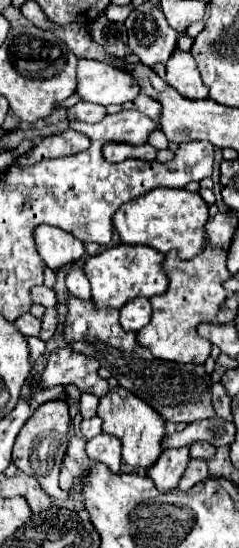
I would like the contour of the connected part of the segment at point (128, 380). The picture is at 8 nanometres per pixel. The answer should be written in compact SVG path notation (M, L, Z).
M69 295L67 305L69 305L69 313L67 313L67 321L65 321L65 341L75 351L95 357L101 363L101 367L107 367L113 373L113 377L119 379L119 385L123 389L131 391L133 395L143 399L147 405L151 405L165 421L193 423L199 419L215 417L213 403L211 403L211 375L205 371L203 365L193 365L193 363L183 365L183 363L171 363L171 361L163 361L163 359L153 357L147 347L139 347L137 335L133 331L127 331L127 333L123 331L123 327L119 325L119 311L97 309L97 307L93 307L91 301L81 301L73 295Z

